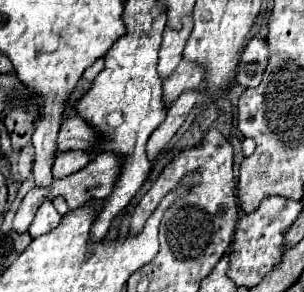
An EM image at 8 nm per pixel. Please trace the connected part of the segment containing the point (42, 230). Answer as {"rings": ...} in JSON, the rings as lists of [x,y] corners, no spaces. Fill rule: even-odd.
{"rings":[[[46,202],[46,204],[42,204],[38,208],[38,212],[36,212],[36,216],[34,216],[34,220],[32,220],[30,228],[28,228],[28,234],[32,238],[38,238],[42,234],[48,234],[52,228],[58,226],[58,222],[60,222],[60,214],[52,206],[52,202]]]}

